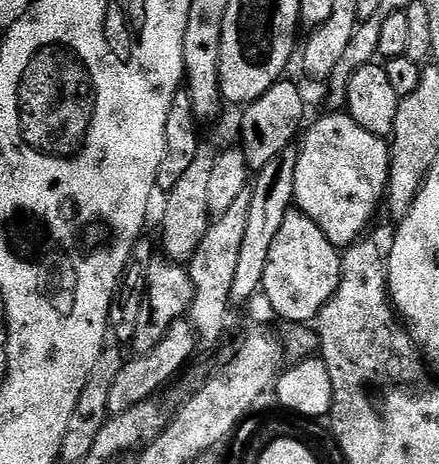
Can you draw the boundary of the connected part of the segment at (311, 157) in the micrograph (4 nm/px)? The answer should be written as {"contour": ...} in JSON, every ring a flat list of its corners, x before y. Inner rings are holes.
{"contour":[[330,112,319,122,314,122,301,135,300,145,297,147,296,160,296,188,294,202,301,210,328,236,328,240,339,248,354,245,363,237,362,234,370,226,378,206,383,205,386,196,386,185,390,179,390,148,385,138,377,138,372,132,360,128,356,120,352,120,349,113]]}

